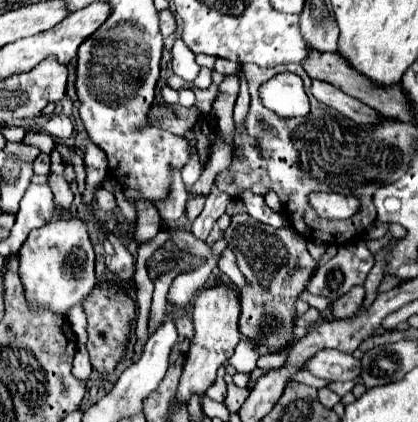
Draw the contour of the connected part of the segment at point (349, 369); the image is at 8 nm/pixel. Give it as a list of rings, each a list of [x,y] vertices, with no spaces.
[[[321,350],[307,362],[307,370],[325,380],[353,380],[361,374],[361,362],[339,350]]]

